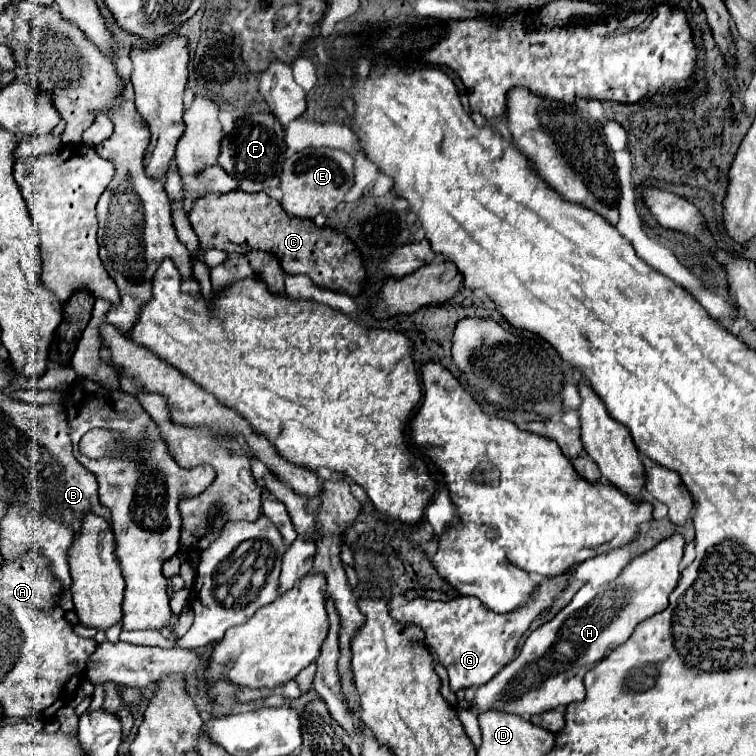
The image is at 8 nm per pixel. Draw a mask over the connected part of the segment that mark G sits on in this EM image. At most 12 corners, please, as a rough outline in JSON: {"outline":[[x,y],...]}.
{"outline":[[566,585],[494,613],[478,597],[416,597],[390,609],[424,631],[450,689],[488,683]]}

